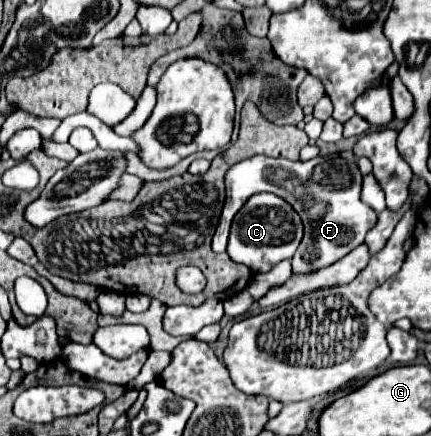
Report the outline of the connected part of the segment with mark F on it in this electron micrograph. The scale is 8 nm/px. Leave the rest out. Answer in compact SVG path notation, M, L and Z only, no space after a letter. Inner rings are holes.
M353 151L319 155L311 161L289 161L281 157L265 157L255 155L233 165L225 175L227 199L223 205L223 213L213 235L213 251L223 253L227 249L231 221L237 211L245 205L245 201L255 193L275 193L283 197L303 219L305 235L303 241L293 255L293 275L311 273L321 267L333 265L337 259L343 259L349 251L365 241L367 231L377 223L375 211L359 199L361 193L361 171L357 167L357 159Z

